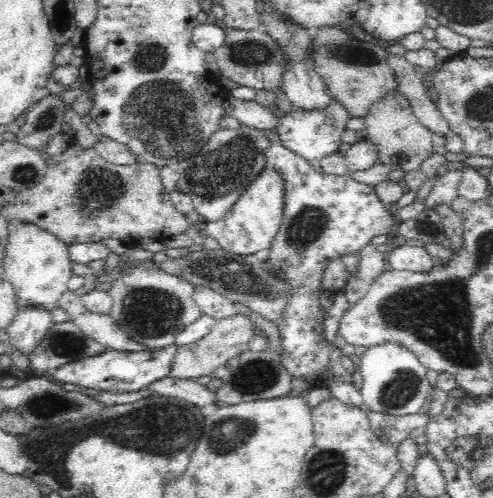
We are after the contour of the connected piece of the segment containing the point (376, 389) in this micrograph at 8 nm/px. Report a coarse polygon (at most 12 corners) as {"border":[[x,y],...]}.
{"border":[[399,343],[357,358],[372,412],[417,415],[429,369]]}

